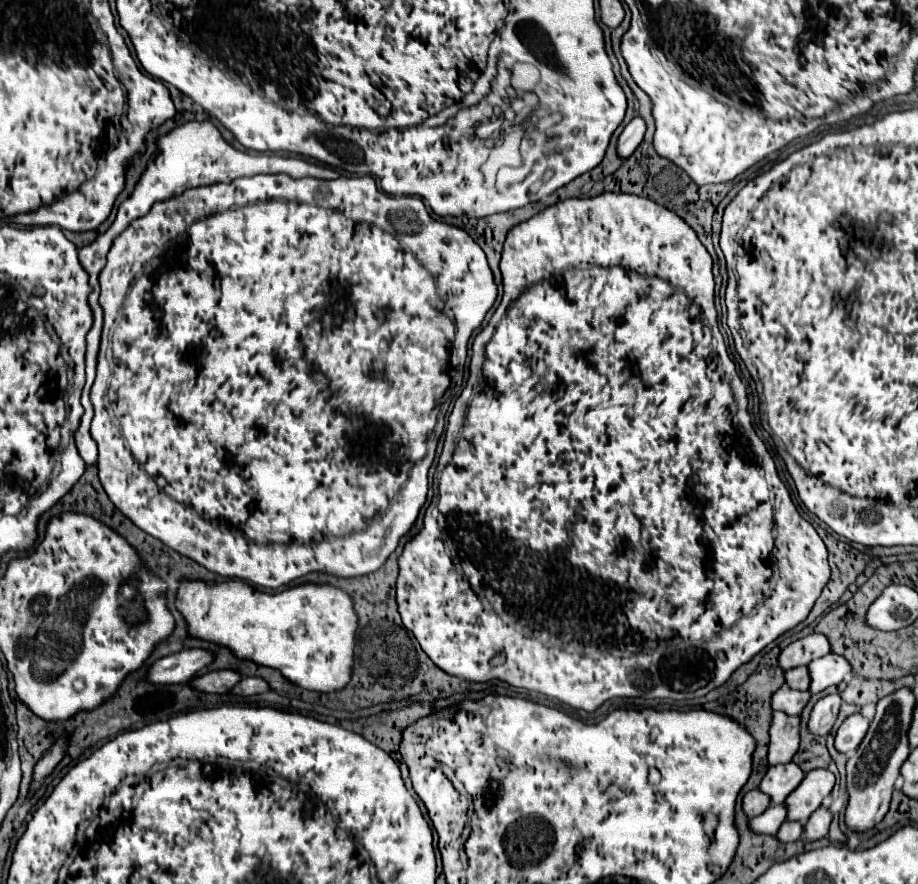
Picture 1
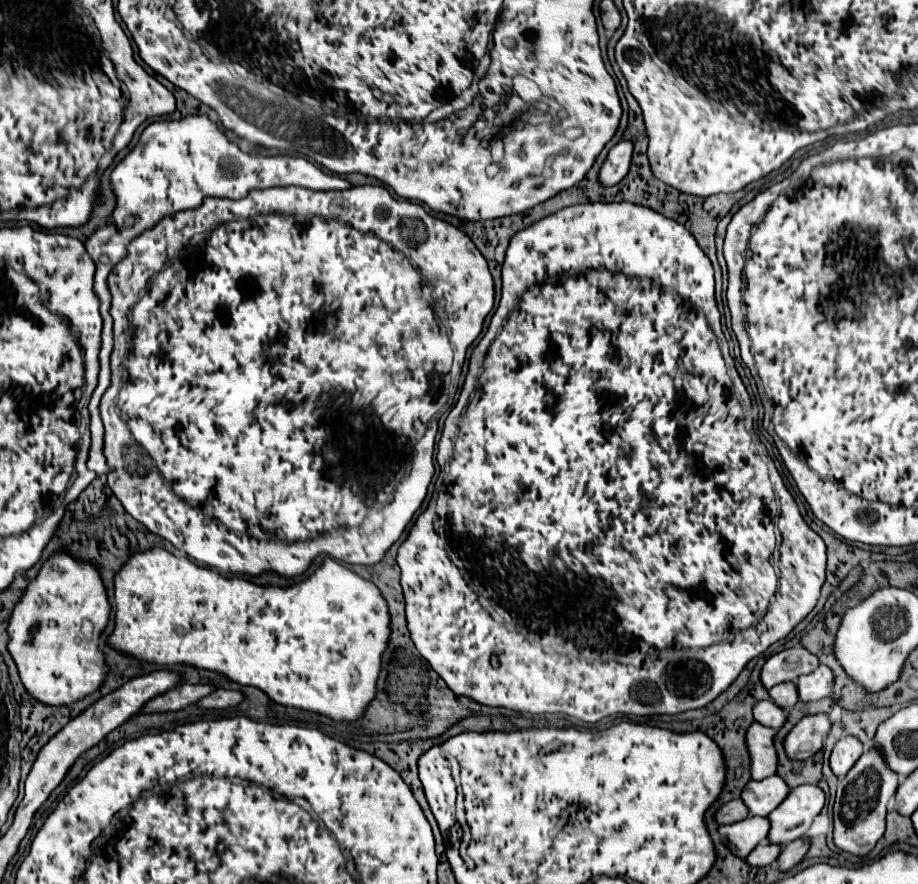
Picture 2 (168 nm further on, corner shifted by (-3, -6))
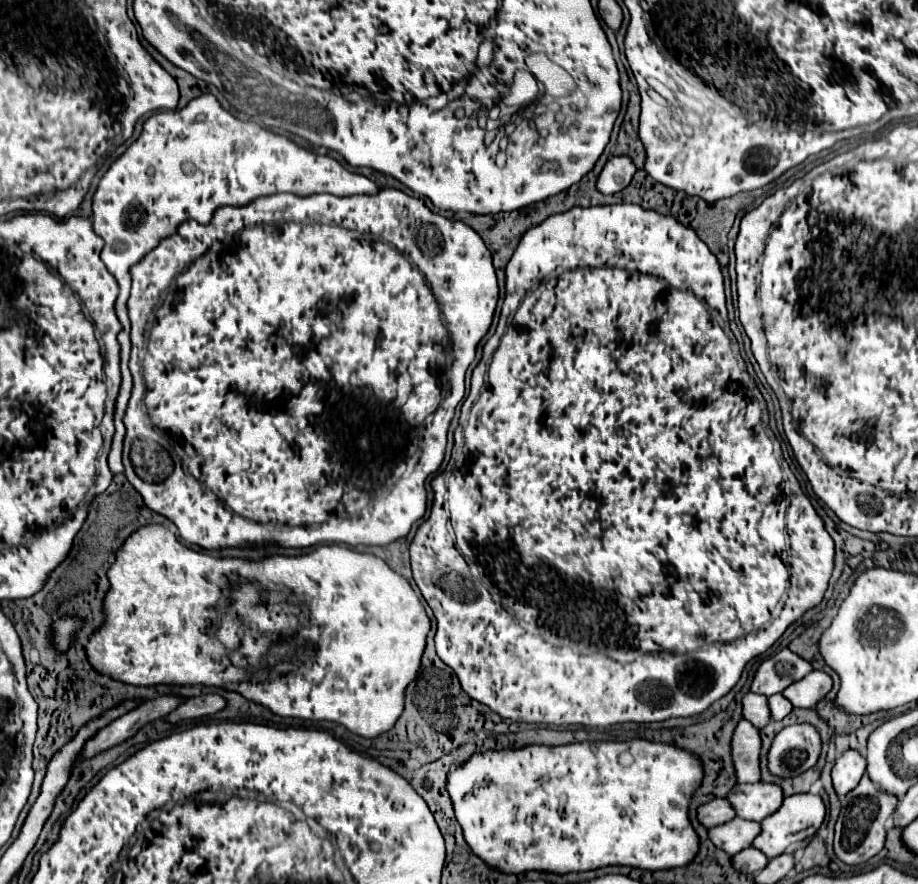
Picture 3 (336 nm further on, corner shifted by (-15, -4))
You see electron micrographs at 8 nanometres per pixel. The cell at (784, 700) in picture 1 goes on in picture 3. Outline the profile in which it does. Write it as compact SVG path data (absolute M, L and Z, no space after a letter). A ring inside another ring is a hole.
M748 692L744 696L744 700L742 700L742 706L744 706L744 718L750 720L752 724L756 724L758 728L764 728L764 726L768 726L772 722L766 696Z

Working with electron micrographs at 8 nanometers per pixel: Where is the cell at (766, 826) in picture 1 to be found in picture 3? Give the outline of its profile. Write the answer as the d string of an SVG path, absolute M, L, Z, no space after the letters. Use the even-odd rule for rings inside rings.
M736 818L732 822L726 822L726 824L720 824L716 828L710 828L710 840L718 848L722 848L730 856L734 856L736 852L742 852L742 850L750 848L752 842L754 842L754 838L760 832L762 832L760 822Z

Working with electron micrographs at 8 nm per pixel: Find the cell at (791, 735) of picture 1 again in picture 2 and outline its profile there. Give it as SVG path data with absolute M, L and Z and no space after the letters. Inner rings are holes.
M752 722L746 734L748 754L752 758L752 780L764 780L776 774L776 750L772 746L774 730Z

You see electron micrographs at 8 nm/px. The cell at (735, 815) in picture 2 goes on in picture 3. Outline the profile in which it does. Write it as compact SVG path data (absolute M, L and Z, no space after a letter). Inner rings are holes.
M726 798L712 800L712 802L704 804L704 806L700 806L700 810L698 810L698 820L706 828L714 828L714 826L730 822L734 818L736 818L736 810L732 808L732 804Z

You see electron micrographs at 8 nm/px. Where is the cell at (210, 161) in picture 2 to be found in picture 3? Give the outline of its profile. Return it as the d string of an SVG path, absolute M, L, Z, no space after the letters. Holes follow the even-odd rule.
M212 94L194 98L182 110L168 110L154 114L144 122L140 138L110 166L98 184L92 210L96 214L94 232L106 242L102 262L116 278L120 294L116 300L116 314L122 324L120 368L122 384L116 398L114 412L114 440L108 454L108 466L114 474L124 472L122 440L124 440L124 410L128 406L132 376L128 370L130 358L130 320L126 300L130 296L130 266L142 260L158 242L176 232L186 220L208 224L218 206L244 206L260 196L290 192L298 196L328 192L334 196L374 194L378 188L362 174L348 172L330 156L308 152L254 122L242 122L226 112Z

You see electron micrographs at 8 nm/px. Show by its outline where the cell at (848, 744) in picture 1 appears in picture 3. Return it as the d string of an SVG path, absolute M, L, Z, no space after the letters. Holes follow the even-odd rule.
M846 750L838 756L834 768L832 768L832 782L836 788L836 794L842 798L846 796L862 778L866 772L866 758L858 750Z

